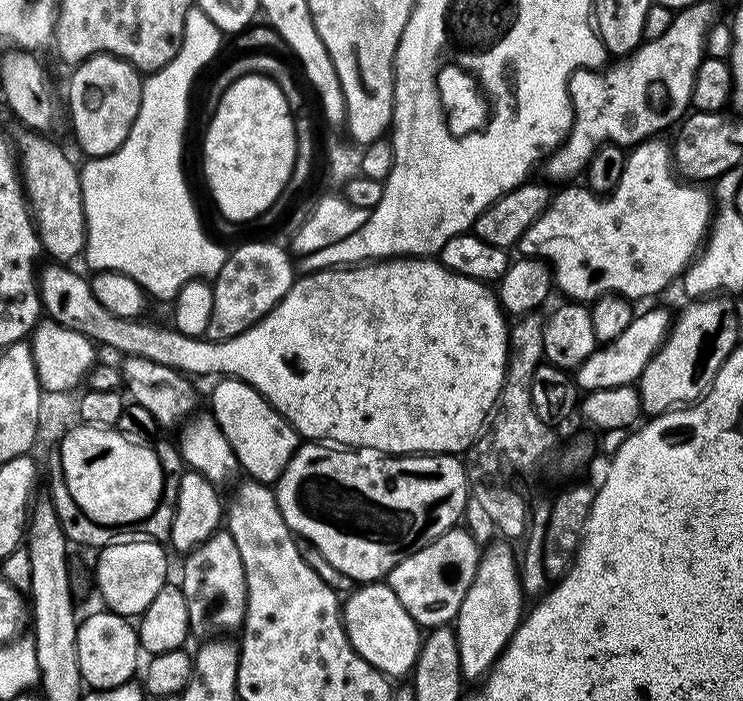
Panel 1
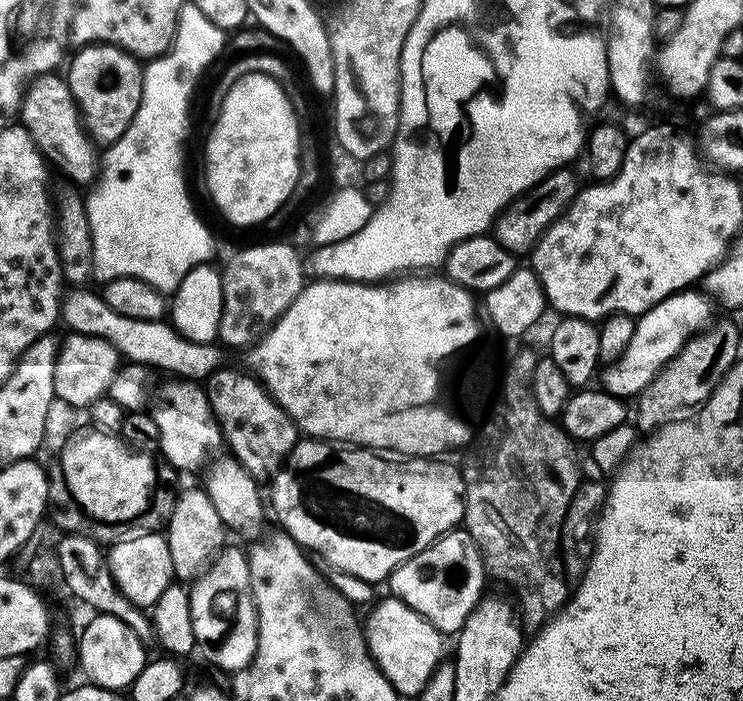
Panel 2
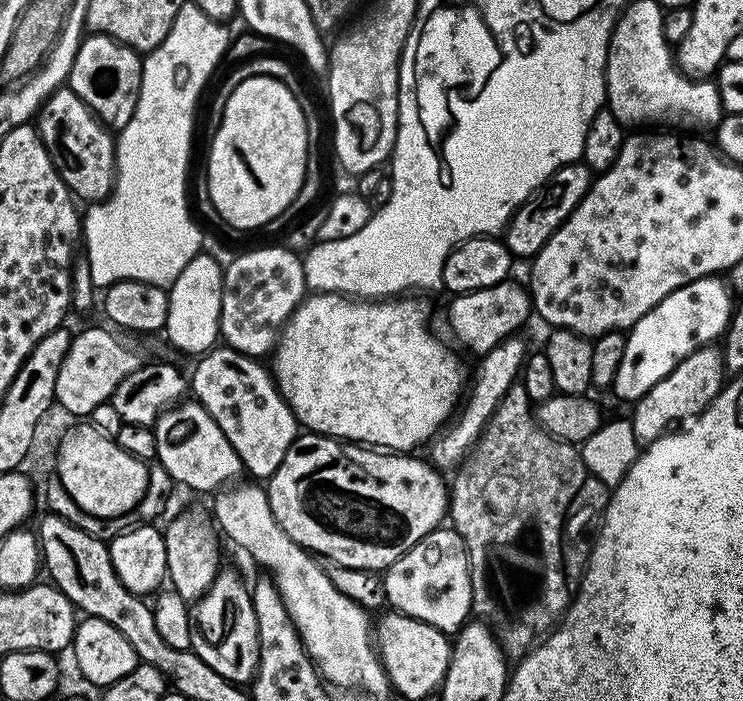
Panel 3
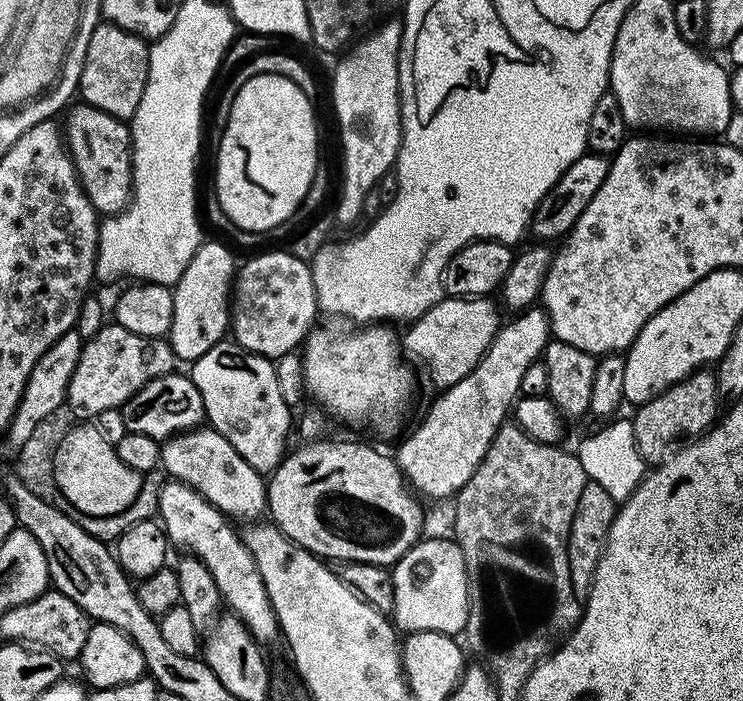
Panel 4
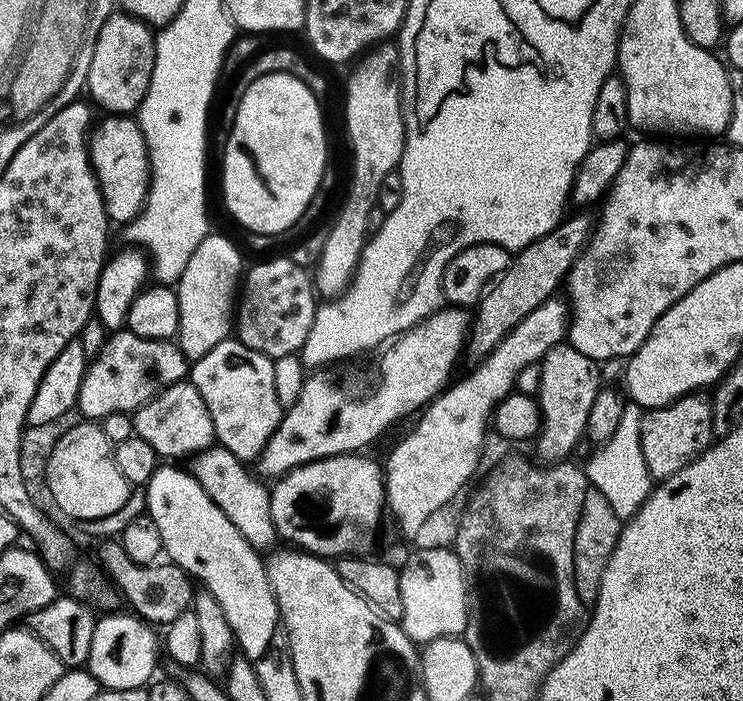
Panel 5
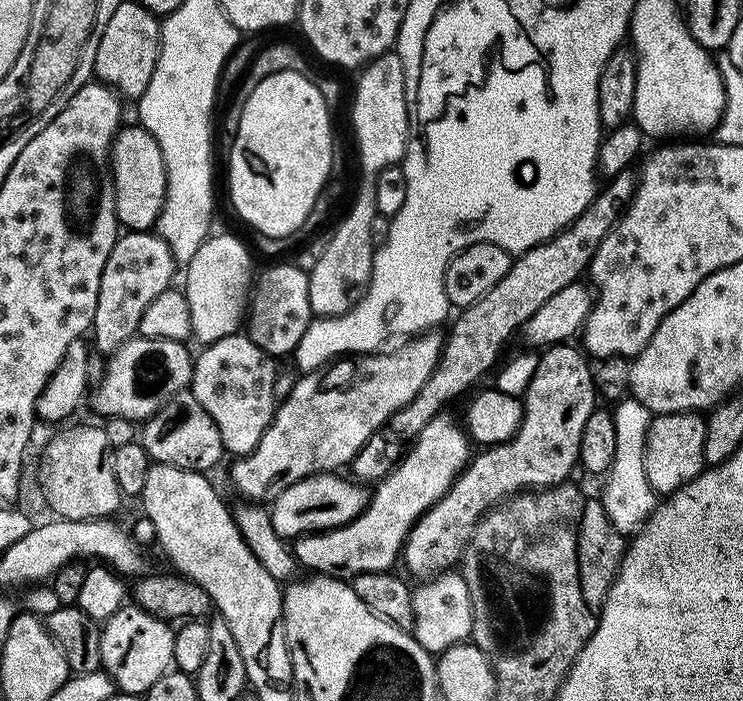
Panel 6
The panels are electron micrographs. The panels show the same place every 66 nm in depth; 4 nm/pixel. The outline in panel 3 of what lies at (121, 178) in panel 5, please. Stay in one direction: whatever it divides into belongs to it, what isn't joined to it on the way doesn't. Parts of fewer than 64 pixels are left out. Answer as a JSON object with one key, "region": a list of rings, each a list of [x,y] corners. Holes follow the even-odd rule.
{"region":[[[67,86],[57,89],[43,103],[43,107],[35,117],[34,127],[39,132],[50,158],[56,164],[56,169],[60,171],[60,176],[77,201],[99,202],[111,194],[113,186],[116,185],[116,136],[113,129],[109,128],[103,120],[99,120],[88,109],[86,102],[82,102],[82,98],[78,98],[78,94],[74,94]]]}

